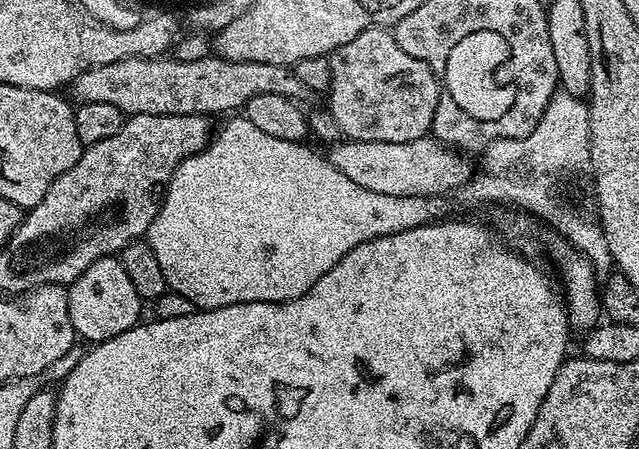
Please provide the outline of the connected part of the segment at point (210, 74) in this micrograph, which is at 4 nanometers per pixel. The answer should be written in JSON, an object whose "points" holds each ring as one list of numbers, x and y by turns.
{"points":[[215,54,208,55,200,61,178,61,173,58,149,58,146,56,131,56,118,62,110,62,106,66,96,66,86,70,73,80,70,91,80,102,107,102,109,106,118,106,128,116,138,114,202,114,209,118,215,117,215,112,232,114,243,109,250,98,257,94,282,94,297,101,304,102,310,96,308,88,298,82,295,71,286,64,271,64,270,62,234,62,223,60]]}

